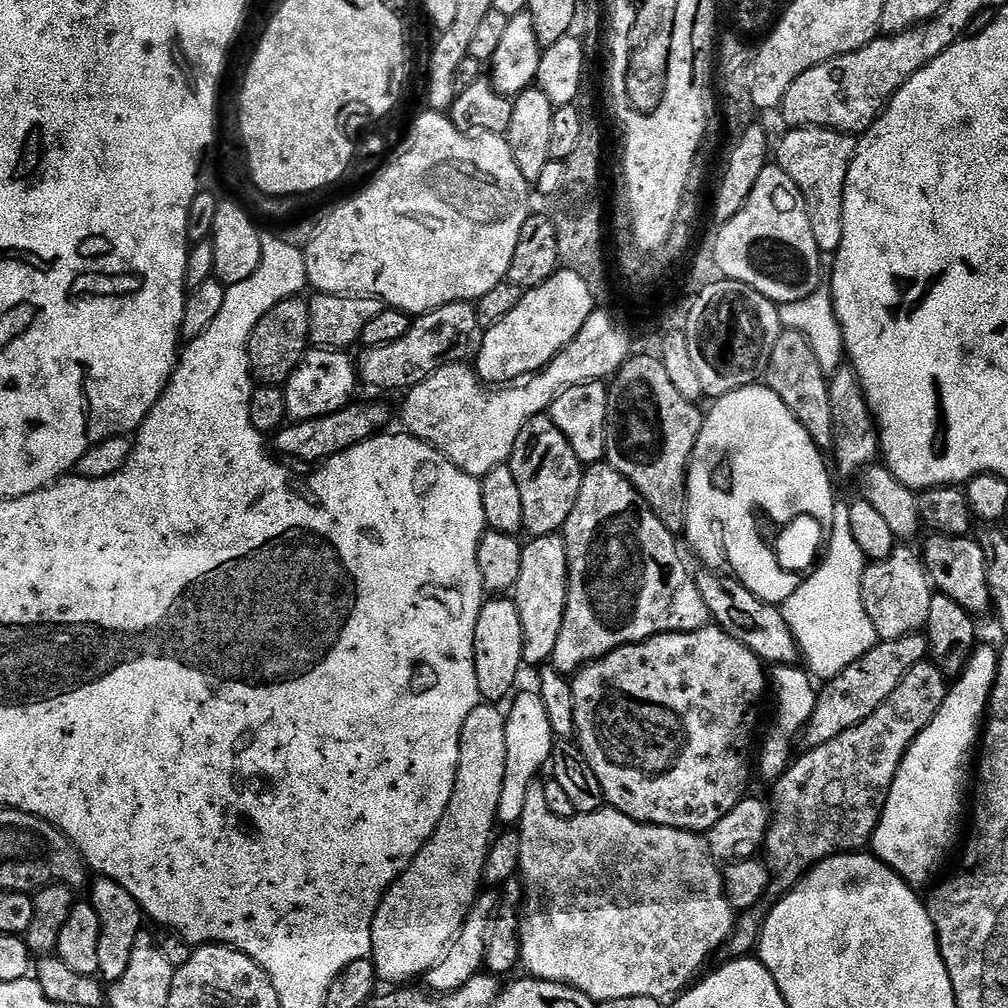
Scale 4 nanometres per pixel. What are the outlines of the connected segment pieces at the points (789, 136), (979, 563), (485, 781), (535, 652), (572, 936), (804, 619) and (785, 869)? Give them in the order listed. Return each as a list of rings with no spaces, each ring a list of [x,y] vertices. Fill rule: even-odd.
[[[793,128],[785,131],[780,145],[775,145],[774,160],[802,190],[802,198],[808,203],[810,230],[814,230],[814,242],[818,242],[821,253],[835,254],[842,246],[842,210],[846,174],[852,165],[858,143],[855,135],[833,132],[830,128]]]
[[[929,535],[929,540],[922,547],[922,559],[927,568],[935,591],[941,596],[954,598],[962,610],[969,612],[973,618],[989,615],[992,608],[990,586],[986,582],[986,566],[979,539],[967,536]]]
[[[482,702],[470,710],[470,718],[462,726],[460,735],[460,761],[454,782],[454,794],[442,822],[438,822],[432,839],[422,846],[422,850],[410,862],[410,866],[389,886],[388,893],[372,919],[372,964],[376,967],[377,977],[388,986],[404,986],[415,978],[439,964],[447,953],[452,941],[460,933],[466,922],[468,911],[474,906],[484,884],[484,867],[488,849],[492,847],[494,833],[498,828],[498,798],[502,798],[502,782],[506,778],[506,722],[505,713],[500,712],[495,703]]]
[[[563,535],[533,536],[522,547],[522,571],[514,589],[518,618],[522,618],[524,663],[544,666],[551,661],[562,622],[566,618],[568,601],[568,551]]]
[[[540,782],[534,783],[528,788],[526,806],[522,810],[518,831],[522,846],[519,875],[522,877],[524,894],[527,897],[526,911],[520,922],[518,943],[520,964],[528,971],[525,973],[529,977],[569,984],[572,988],[582,990],[582,994],[586,994],[597,1002],[614,998],[638,998],[639,996],[649,996],[655,1000],[663,1001],[664,996],[672,998],[683,993],[701,975],[700,967],[719,948],[723,949],[732,936],[738,916],[728,901],[721,865],[712,857],[709,845],[703,835],[695,832],[683,832],[677,828],[640,824],[634,818],[617,812],[611,806],[605,806],[599,812],[585,812],[573,816],[570,820],[563,820],[550,810],[549,804],[546,803],[544,784]]]
[[[837,503],[834,522],[829,532],[832,533],[829,534],[828,540],[826,536],[828,553],[825,554],[824,561],[822,556],[819,563],[811,569],[813,572],[801,579],[798,590],[794,590],[794,594],[790,594],[790,598],[782,605],[784,621],[794,634],[803,663],[807,671],[820,682],[827,682],[838,674],[842,674],[846,666],[858,662],[858,658],[862,658],[862,654],[869,652],[878,642],[874,622],[870,622],[870,614],[866,614],[866,606],[862,606],[862,578],[866,561],[862,550],[858,550],[858,542],[854,542],[854,533],[850,530],[850,503]]]
[[[931,659],[918,662],[918,666],[914,666],[906,678],[902,678],[898,690],[894,690],[894,694],[890,694],[890,698],[886,698],[884,705],[874,710],[866,722],[846,730],[846,734],[838,734],[838,738],[822,746],[807,749],[803,753],[805,756],[797,755],[793,759],[783,776],[775,781],[773,788],[776,789],[772,796],[777,804],[774,804],[774,815],[768,825],[762,849],[762,859],[768,866],[773,897],[783,896],[815,864],[829,860],[832,856],[842,856],[845,852],[863,852],[871,845],[880,815],[884,813],[890,786],[902,766],[902,758],[914,738],[918,738],[918,734],[922,734],[922,730],[934,722],[934,714],[938,714],[949,687],[949,677],[945,676],[935,662]]]

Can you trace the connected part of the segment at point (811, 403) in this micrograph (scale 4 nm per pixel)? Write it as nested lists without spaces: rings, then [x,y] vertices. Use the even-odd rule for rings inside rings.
[[[781,331],[778,342],[770,354],[770,366],[764,372],[763,383],[802,422],[806,434],[821,450],[831,450],[834,446],[834,414],[830,414],[830,377],[822,374],[822,366],[818,366],[818,358],[814,350],[810,350],[810,342],[800,332]]]

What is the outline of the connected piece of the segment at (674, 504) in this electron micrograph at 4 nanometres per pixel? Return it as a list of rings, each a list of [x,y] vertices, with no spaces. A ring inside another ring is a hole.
[[[633,355],[608,389],[606,463],[646,498],[671,532],[685,531],[688,515],[688,463],[692,460],[705,413],[694,400],[682,398],[670,382],[666,366],[655,355]],[[664,436],[664,440],[660,440]]]

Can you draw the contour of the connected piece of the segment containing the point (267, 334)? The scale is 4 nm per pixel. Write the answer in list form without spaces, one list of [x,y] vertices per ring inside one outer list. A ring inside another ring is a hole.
[[[300,296],[286,298],[286,302],[278,302],[258,326],[254,326],[254,334],[250,334],[248,353],[252,367],[253,381],[264,386],[283,386],[294,374],[298,362],[302,362],[305,352],[310,347],[310,310],[308,300]]]

